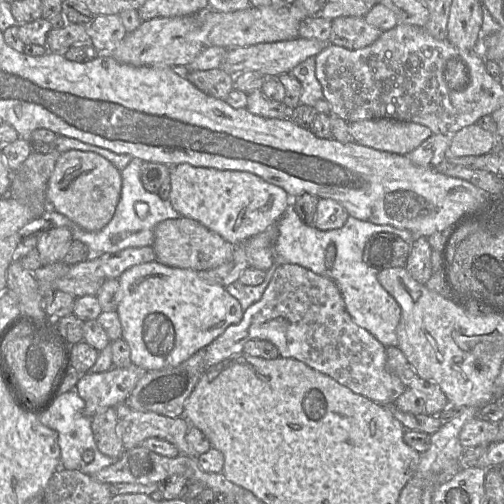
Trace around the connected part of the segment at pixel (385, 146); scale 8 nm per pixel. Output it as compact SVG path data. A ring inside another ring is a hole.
M388 118L348 123L356 143L379 151L407 155L433 133L421 124Z

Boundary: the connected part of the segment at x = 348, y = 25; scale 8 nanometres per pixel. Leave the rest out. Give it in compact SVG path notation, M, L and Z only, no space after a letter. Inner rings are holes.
M342 16L332 21L330 43L357 50L375 42L382 31L369 25L364 17Z

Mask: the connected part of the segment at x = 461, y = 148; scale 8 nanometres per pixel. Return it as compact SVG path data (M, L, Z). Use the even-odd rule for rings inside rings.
M477 124L466 126L452 137L447 158L487 154L492 151L497 139L501 138Z

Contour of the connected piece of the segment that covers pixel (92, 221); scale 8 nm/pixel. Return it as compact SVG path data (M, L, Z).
M69 150L57 159L49 178L46 198L49 208L87 231L102 230L113 218L122 189L121 171L101 155Z

